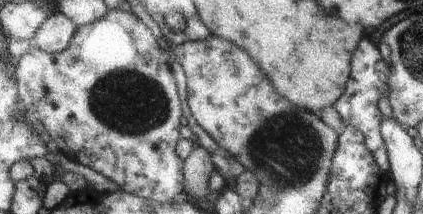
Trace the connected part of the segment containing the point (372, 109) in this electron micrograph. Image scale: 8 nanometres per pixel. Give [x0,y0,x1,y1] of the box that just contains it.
[334,38,393,174]

